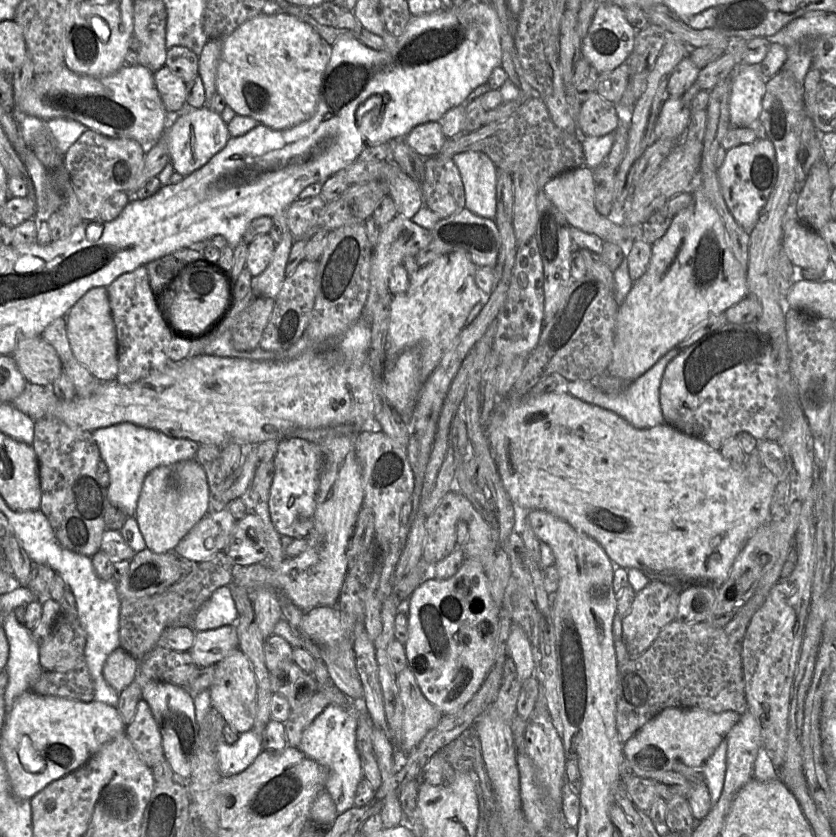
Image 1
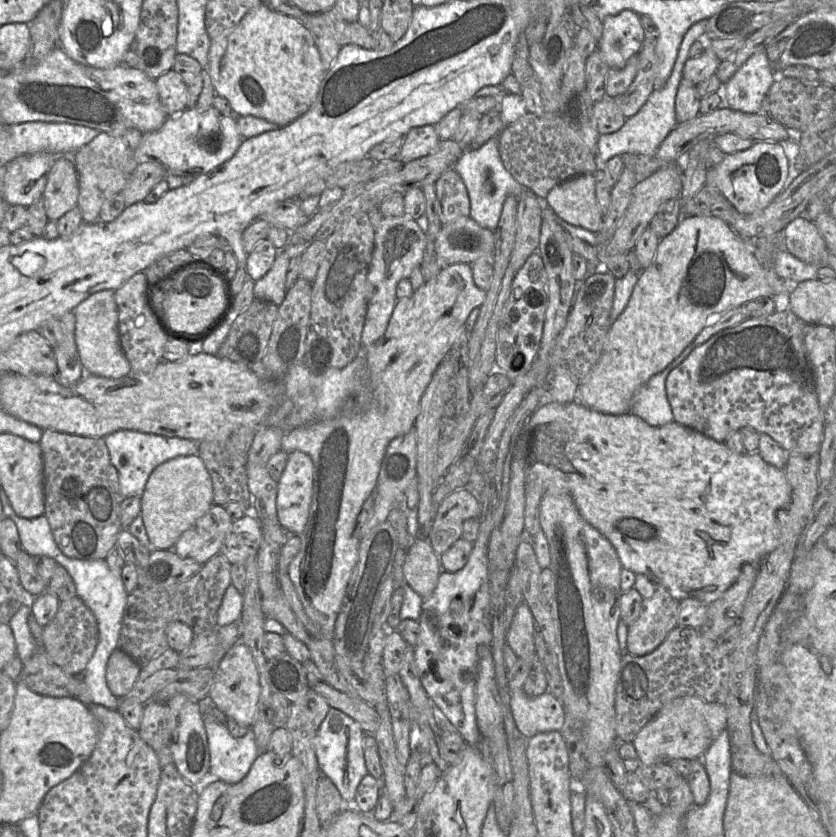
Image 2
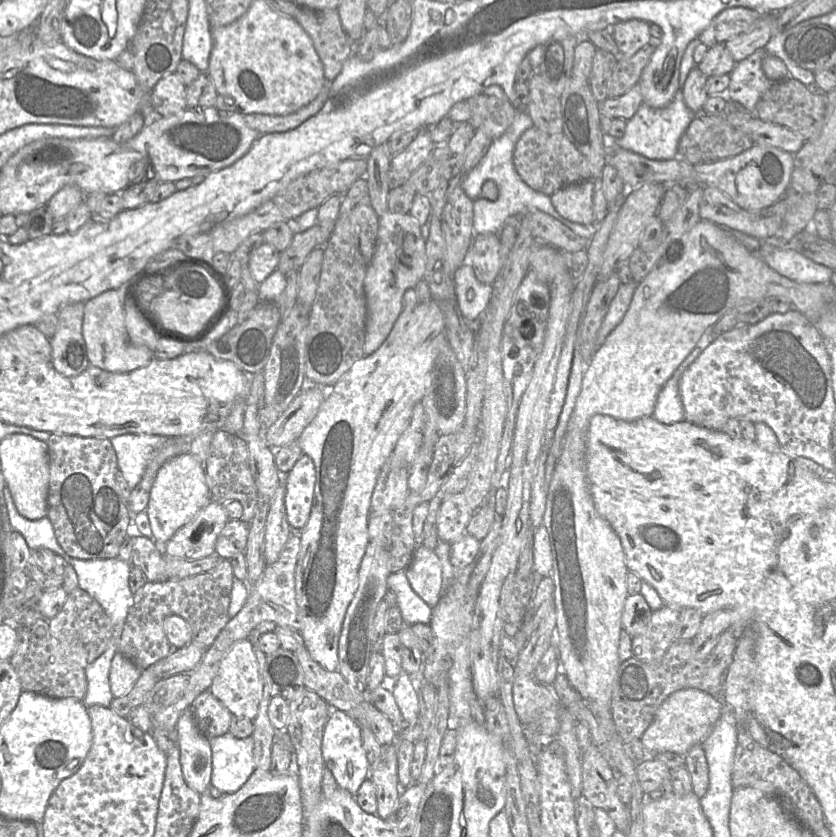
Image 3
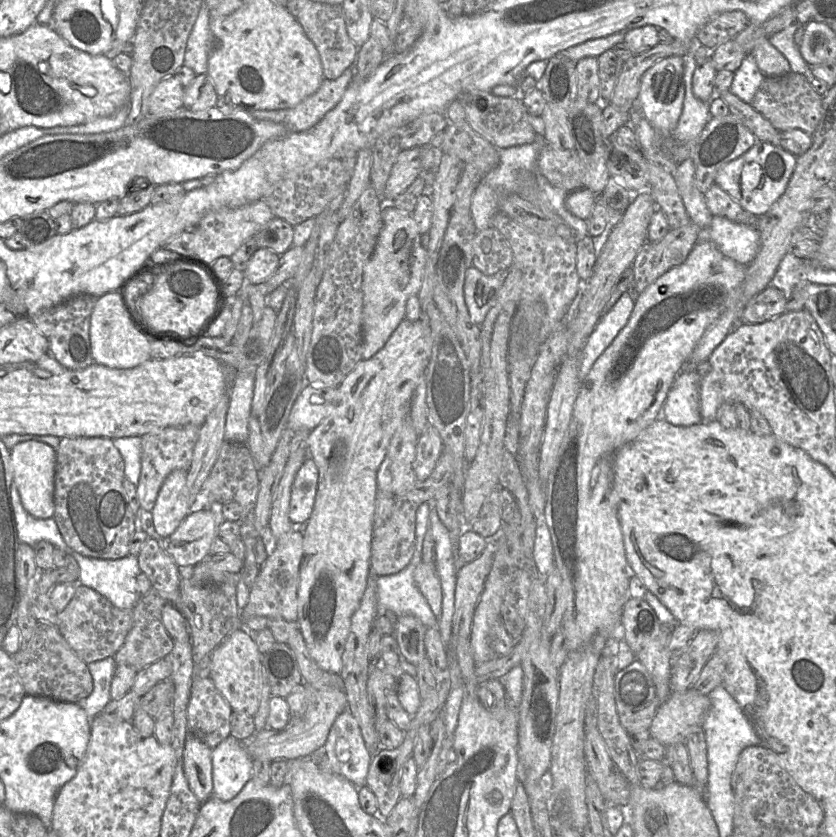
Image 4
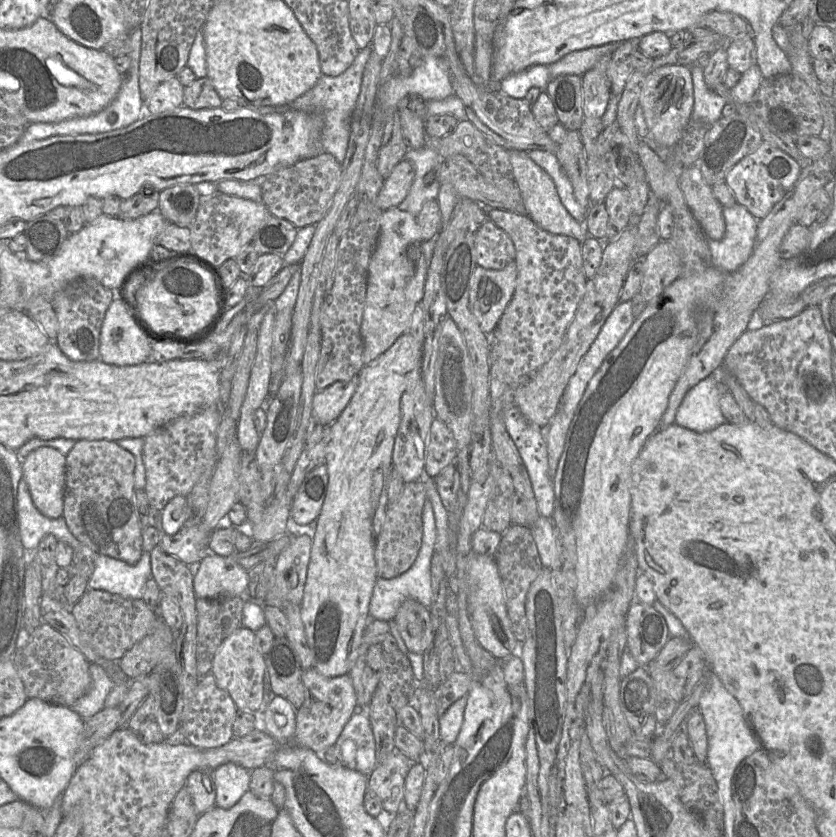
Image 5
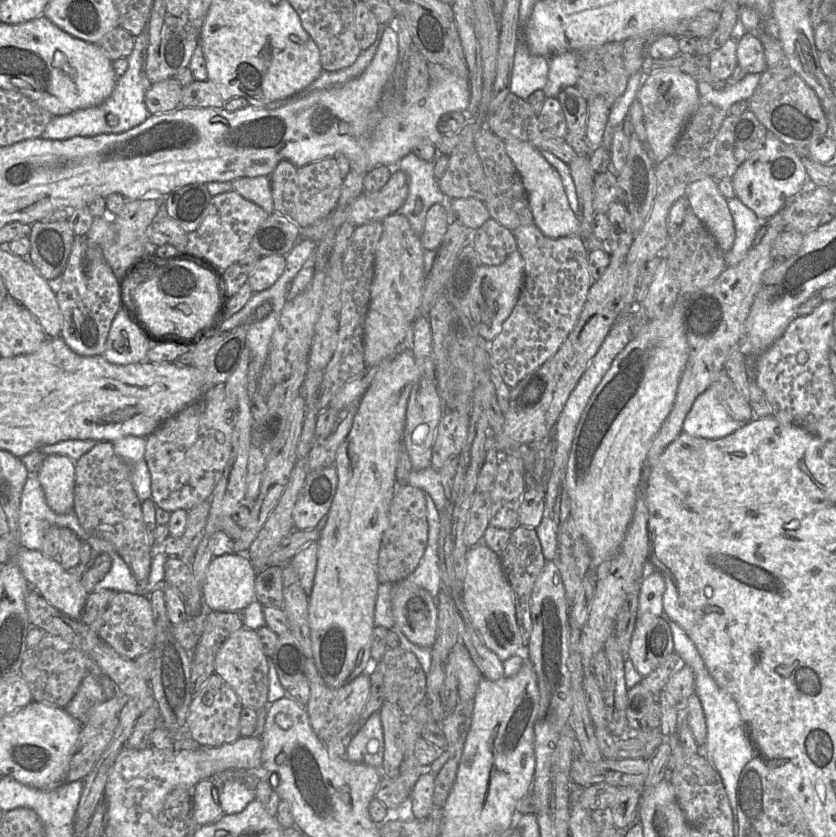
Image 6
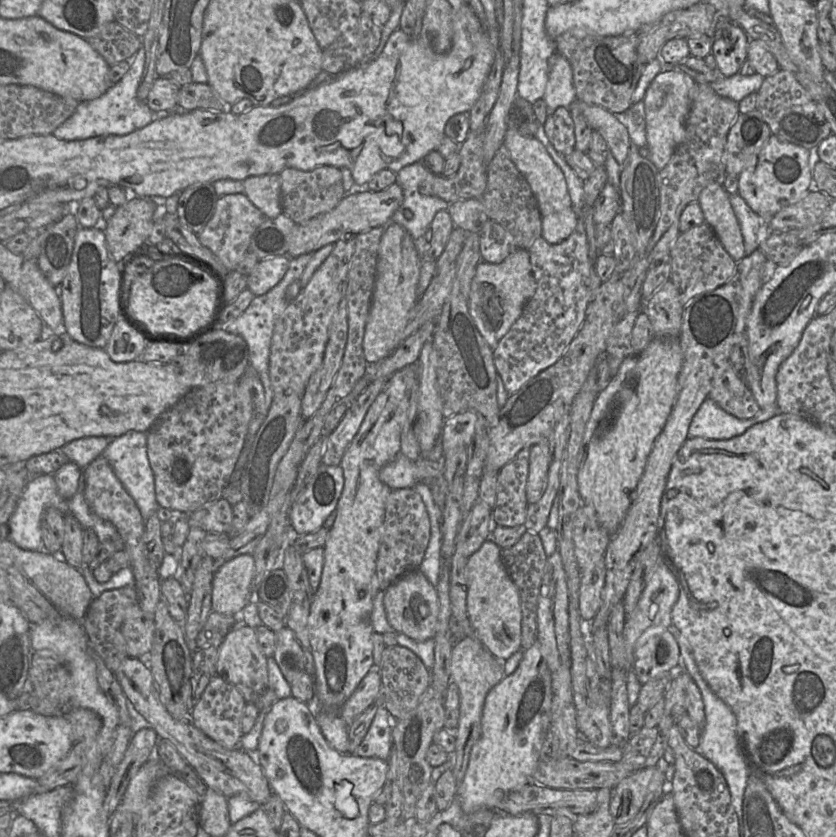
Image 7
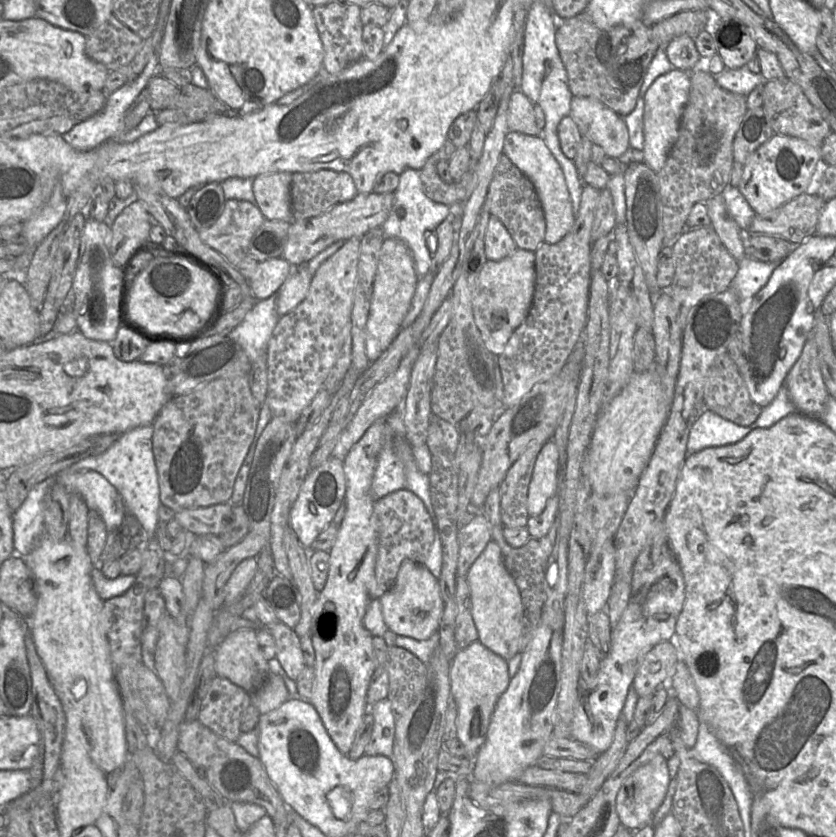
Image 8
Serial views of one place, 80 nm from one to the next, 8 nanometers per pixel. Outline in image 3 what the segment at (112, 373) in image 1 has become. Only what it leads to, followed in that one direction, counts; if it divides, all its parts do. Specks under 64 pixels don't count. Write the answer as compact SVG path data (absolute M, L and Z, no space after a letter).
M107 290L84 304L82 334L90 366L113 373L127 373L148 365L154 358L145 346L133 344L125 324L122 290Z

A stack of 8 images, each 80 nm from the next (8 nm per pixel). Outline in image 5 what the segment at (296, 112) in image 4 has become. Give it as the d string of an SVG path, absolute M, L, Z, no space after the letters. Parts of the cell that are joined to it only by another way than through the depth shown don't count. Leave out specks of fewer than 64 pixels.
M371 43L371 45L359 51L352 65L344 73L334 77L322 74L318 82L309 91L288 104L280 106L263 106L253 109L260 114L284 113L291 110L298 110L321 117L323 123L321 134L322 149L332 154L335 159L342 164L350 139L350 123L354 117L363 71L372 53L373 46Z

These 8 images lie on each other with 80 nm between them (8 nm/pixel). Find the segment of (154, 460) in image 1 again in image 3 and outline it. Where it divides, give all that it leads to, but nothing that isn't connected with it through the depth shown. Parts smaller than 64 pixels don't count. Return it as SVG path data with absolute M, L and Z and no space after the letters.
M123 434L110 439L119 470L131 490L141 481L157 452L161 452L161 460L167 462L181 454L190 453L189 440L150 434Z

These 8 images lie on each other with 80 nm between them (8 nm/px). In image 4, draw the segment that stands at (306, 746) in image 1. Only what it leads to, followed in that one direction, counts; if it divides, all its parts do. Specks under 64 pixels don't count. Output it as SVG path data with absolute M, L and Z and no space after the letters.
M349 710L337 716L323 752L333 773L347 779L357 788L366 785L373 753L366 746L359 724Z

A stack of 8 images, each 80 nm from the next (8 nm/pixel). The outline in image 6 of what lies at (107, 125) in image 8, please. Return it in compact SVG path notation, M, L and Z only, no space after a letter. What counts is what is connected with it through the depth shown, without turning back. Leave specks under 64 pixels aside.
M147 32L135 37L129 66L124 75L117 79L115 88L108 99L98 106L79 109L63 116L55 116L41 135L45 139L65 140L75 136L91 137L107 133L126 132L141 123L150 115L145 104L146 91L150 84L144 75L144 64L148 46Z

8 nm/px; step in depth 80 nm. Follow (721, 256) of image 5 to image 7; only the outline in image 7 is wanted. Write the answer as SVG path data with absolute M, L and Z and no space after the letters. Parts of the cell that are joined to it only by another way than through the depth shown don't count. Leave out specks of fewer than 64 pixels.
M737 193L730 195L729 201L741 229L745 253L748 255L758 248L771 232L767 226L768 218L761 218Z

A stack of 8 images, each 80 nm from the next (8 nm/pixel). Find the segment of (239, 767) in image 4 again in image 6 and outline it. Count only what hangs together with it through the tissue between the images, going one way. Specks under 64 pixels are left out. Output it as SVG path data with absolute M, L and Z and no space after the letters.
M224 777L220 781L220 806L225 815L238 814L254 799L254 789L242 780Z

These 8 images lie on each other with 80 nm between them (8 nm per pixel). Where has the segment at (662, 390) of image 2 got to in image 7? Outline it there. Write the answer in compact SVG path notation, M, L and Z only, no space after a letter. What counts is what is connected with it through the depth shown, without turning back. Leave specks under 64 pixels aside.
M706 398L690 423L689 438L727 440L743 434L751 426L765 422L778 414L777 405L771 405L752 418L738 419L724 411L710 398Z

